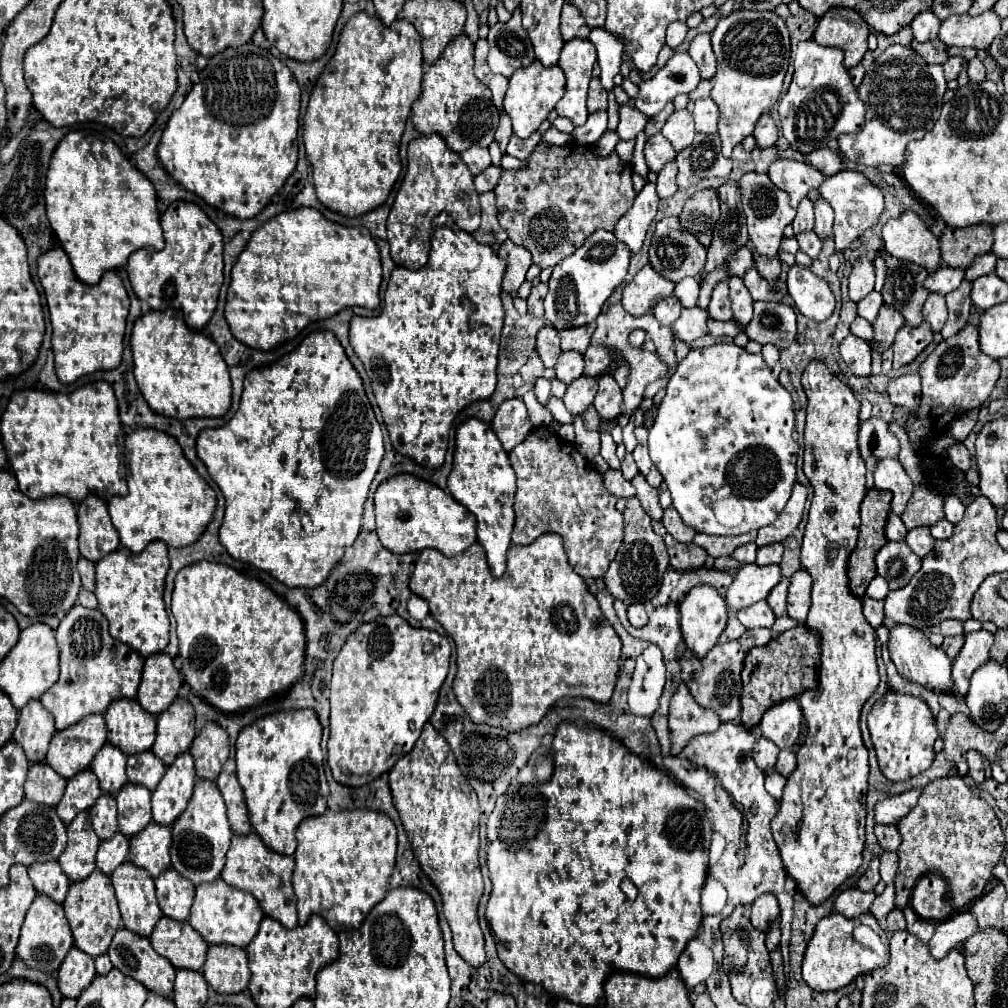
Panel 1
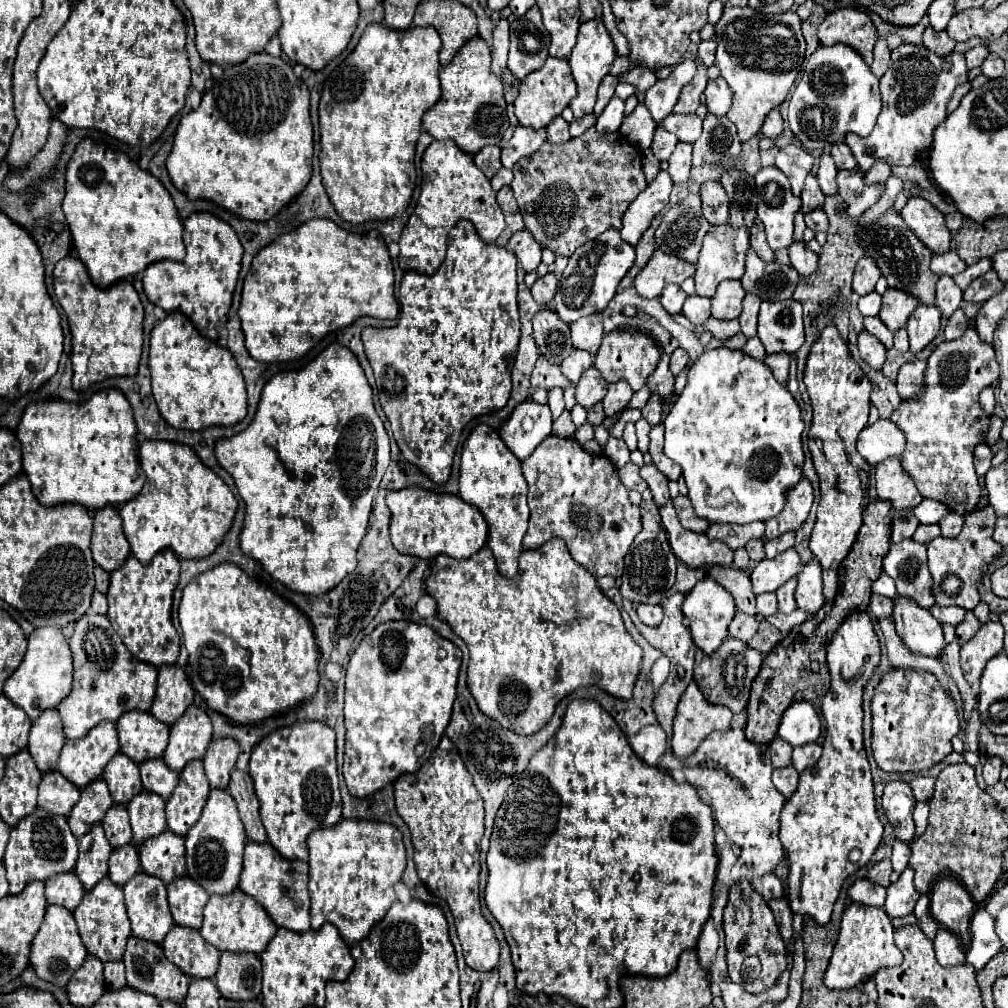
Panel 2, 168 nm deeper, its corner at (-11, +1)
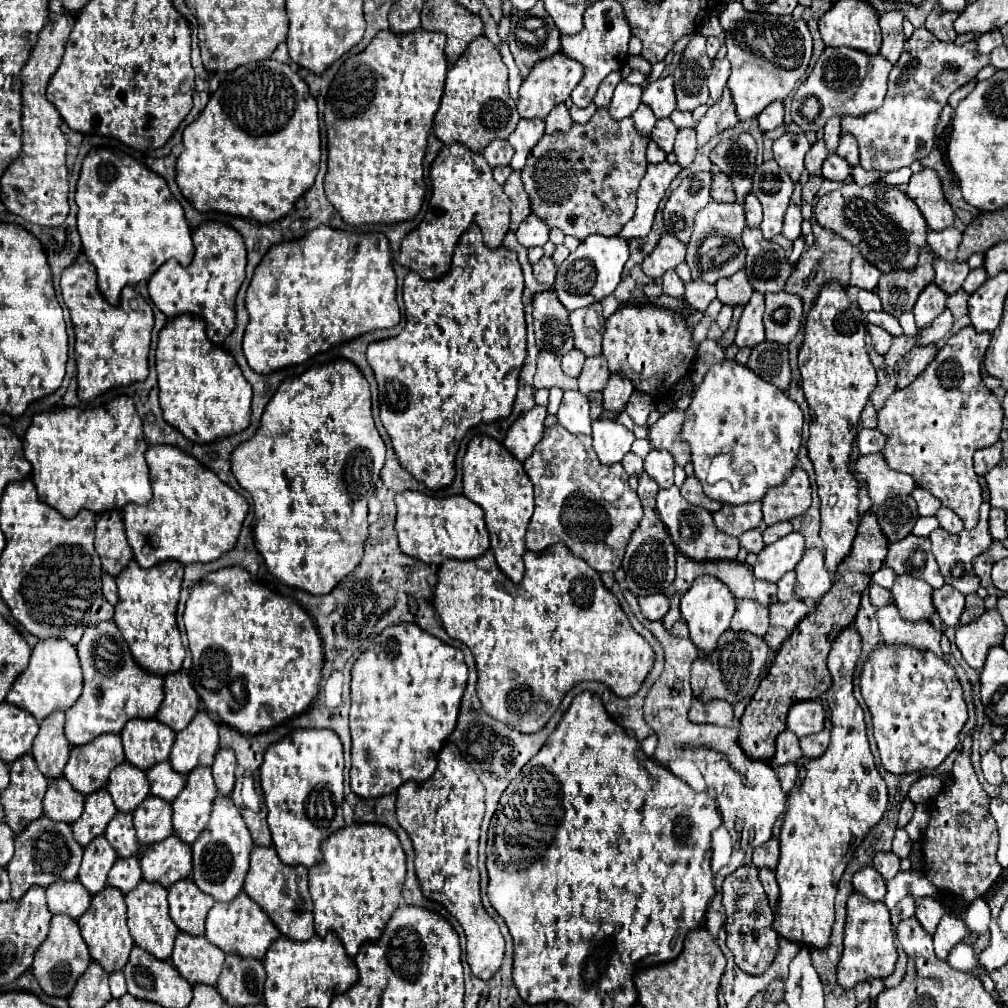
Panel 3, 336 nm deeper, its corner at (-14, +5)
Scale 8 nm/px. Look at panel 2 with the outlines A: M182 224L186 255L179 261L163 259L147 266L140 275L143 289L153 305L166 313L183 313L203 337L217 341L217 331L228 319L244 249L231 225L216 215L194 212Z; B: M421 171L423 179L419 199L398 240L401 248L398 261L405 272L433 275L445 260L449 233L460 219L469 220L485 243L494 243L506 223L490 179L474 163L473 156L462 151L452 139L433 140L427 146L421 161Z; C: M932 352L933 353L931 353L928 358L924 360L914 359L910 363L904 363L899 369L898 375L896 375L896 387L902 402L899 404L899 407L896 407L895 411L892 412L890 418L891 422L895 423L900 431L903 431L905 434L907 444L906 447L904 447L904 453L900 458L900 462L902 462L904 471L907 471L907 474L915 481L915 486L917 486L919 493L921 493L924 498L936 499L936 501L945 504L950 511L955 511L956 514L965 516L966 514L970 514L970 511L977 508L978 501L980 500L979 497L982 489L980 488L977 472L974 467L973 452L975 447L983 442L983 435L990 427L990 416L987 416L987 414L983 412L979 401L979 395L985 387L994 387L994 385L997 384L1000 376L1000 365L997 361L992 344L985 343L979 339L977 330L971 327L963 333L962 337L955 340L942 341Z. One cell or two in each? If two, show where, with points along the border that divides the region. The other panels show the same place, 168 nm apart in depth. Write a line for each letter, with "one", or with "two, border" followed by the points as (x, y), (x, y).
A: one
B: one
C: two, border (925, 359), (926, 365), (923, 372), (924, 386), (922, 391), (917, 396), (902, 400)

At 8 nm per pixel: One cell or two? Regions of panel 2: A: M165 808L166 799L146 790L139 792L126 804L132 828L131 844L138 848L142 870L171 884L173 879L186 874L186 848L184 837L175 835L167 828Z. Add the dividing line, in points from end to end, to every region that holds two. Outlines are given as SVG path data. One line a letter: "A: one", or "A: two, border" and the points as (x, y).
A: two, border (166, 828), (158, 834), (146, 838), (137, 847)

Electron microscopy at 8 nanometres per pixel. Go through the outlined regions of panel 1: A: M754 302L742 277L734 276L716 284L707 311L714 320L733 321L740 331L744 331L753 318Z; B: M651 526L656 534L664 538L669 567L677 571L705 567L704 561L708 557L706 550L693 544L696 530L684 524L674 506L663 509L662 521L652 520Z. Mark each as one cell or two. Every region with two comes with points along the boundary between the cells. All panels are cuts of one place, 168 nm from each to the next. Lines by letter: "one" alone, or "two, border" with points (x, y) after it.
A: two, border (726, 280), (730, 300), (732, 320)
B: two, border (661, 521), (665, 529), (674, 538), (684, 542), (692, 542)

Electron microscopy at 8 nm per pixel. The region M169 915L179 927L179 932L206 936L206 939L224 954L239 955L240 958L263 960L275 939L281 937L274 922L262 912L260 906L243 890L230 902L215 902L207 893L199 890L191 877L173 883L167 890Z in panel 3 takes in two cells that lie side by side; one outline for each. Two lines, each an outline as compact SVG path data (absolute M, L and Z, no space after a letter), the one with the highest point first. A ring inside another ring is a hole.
M191 877L173 883L167 890L169 915L179 932L201 936L205 932L208 912L215 899L199 890Z
M243 890L230 902L214 902L207 915L204 936L212 945L222 949L224 954L263 960L266 951L275 939L281 937L281 933L270 917L263 913L260 906Z

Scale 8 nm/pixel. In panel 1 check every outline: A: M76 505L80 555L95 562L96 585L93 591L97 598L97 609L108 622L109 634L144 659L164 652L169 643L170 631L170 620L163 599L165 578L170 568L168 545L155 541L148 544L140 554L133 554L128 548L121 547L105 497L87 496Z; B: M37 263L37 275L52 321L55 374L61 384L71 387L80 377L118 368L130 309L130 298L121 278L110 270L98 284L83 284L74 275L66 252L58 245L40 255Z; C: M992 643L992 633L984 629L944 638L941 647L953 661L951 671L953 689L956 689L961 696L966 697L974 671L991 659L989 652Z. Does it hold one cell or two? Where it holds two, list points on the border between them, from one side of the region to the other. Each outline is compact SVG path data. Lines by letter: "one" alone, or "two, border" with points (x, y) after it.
A: two, border (120, 547), (107, 553), (95, 563)
B: one
C: two, border (965, 635), (959, 651), (952, 658), (953, 660)

